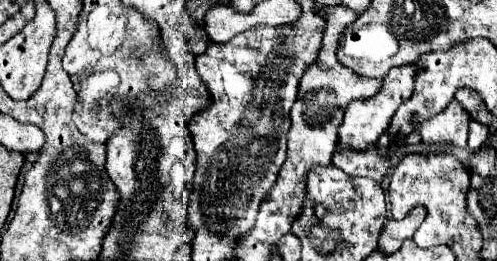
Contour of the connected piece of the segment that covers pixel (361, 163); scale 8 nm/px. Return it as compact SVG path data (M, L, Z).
M376 145L370 147L366 153L356 153L356 151L336 151L332 157L332 163L346 171L348 175L360 175L360 177L370 177L376 179L378 183L386 175L386 169L390 165L388 157L378 157L376 155Z

